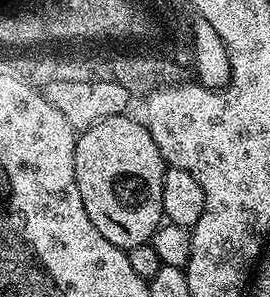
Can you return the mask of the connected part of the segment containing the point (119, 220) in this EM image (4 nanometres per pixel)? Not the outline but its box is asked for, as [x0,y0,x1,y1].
[74,118,167,249]

